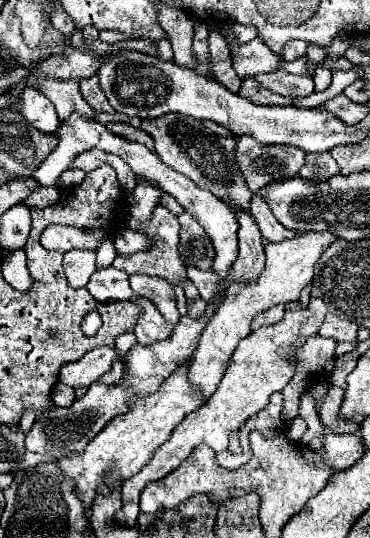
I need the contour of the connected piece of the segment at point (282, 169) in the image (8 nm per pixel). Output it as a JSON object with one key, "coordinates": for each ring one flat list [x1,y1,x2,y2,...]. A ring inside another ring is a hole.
{"coordinates":[[237,138,235,156,251,192,259,192,273,180,297,176,305,160,305,152,297,146,265,146,253,138]]}

